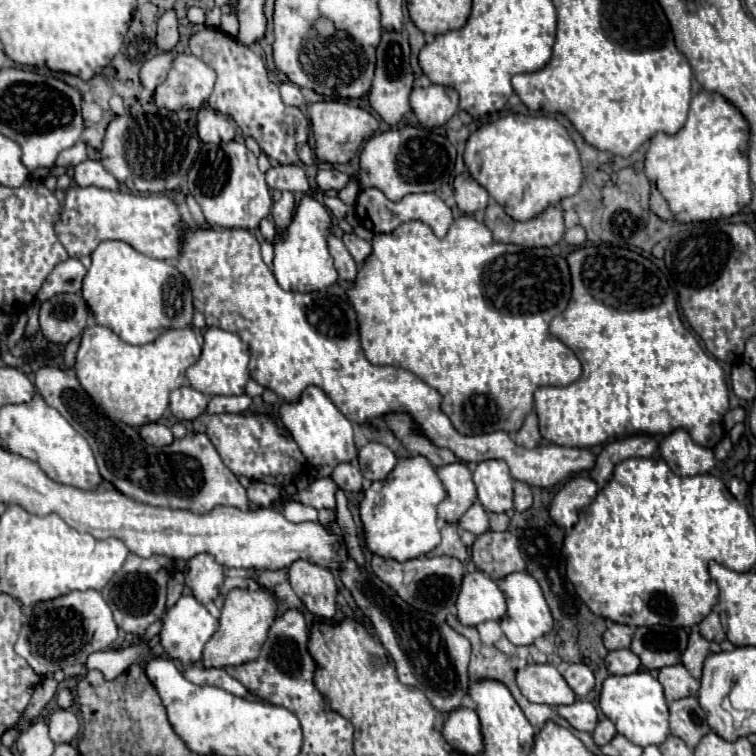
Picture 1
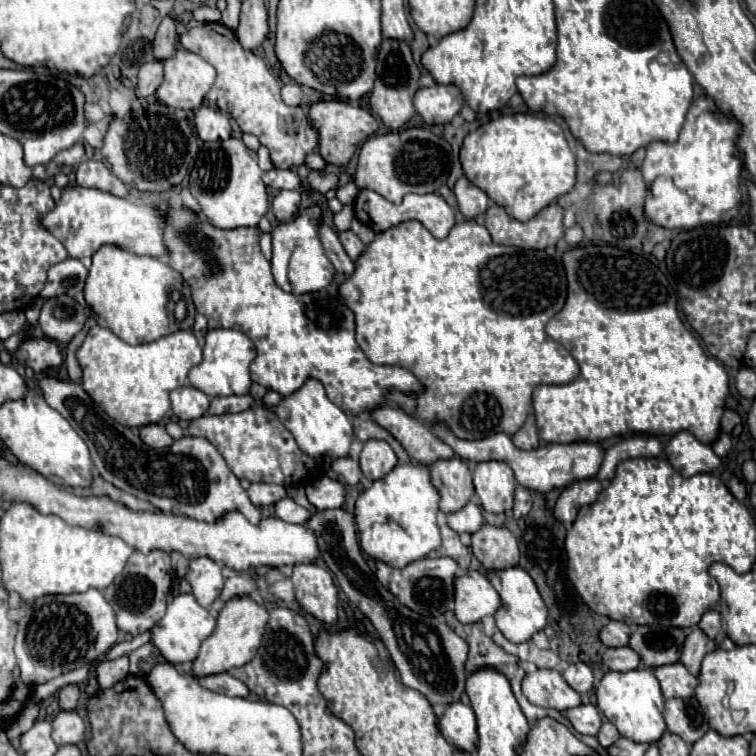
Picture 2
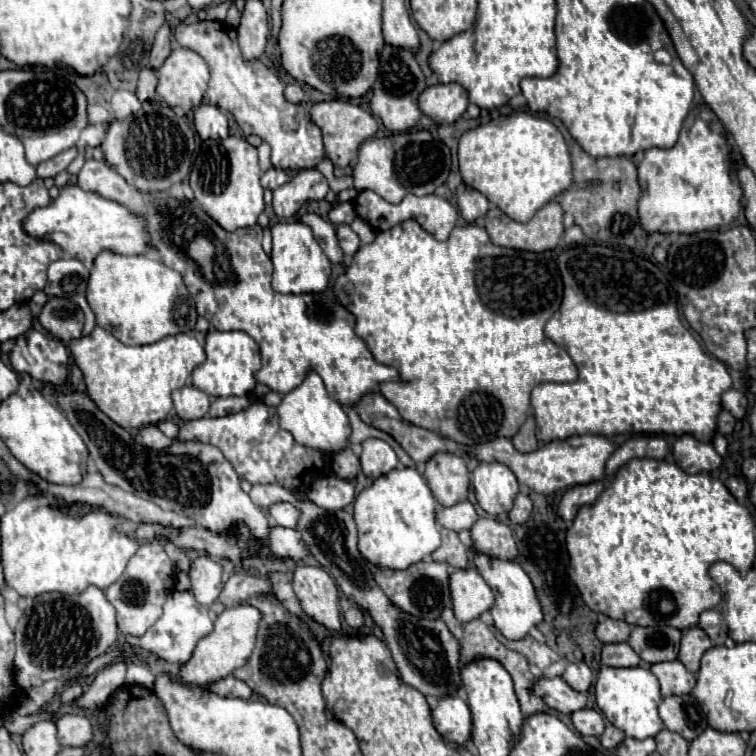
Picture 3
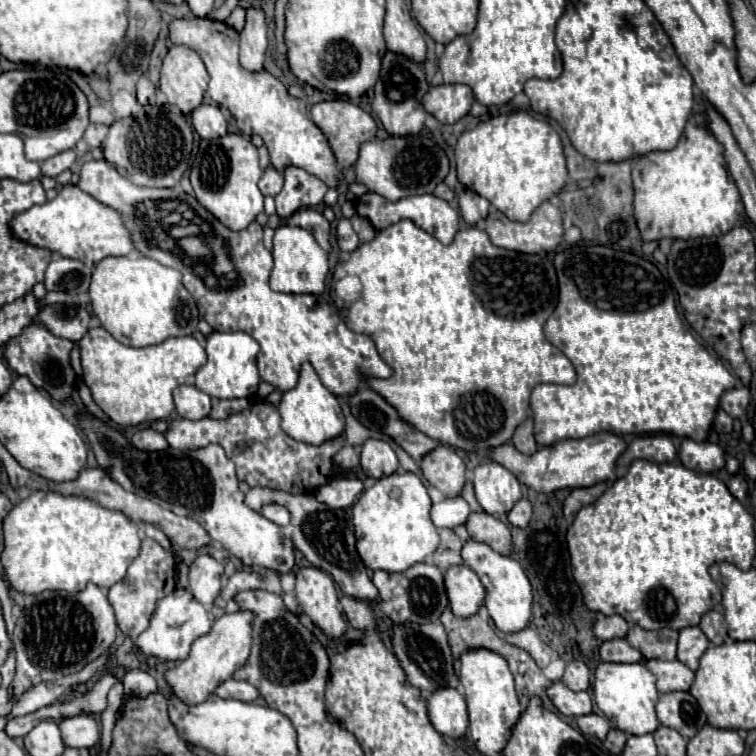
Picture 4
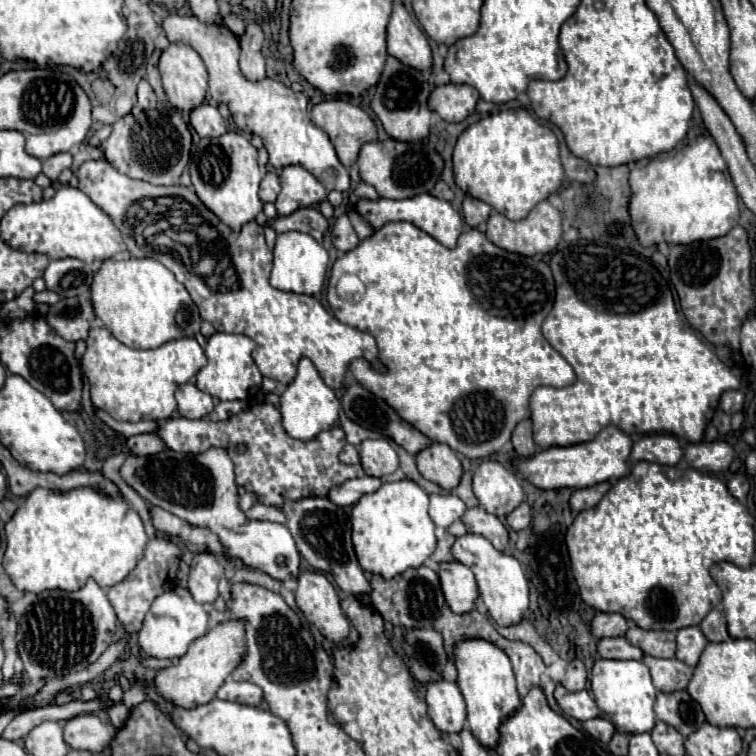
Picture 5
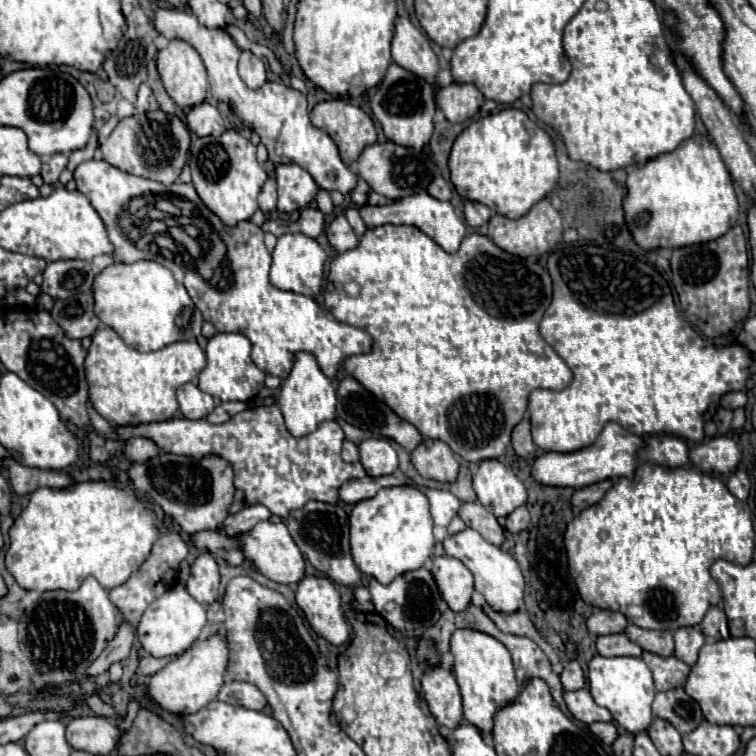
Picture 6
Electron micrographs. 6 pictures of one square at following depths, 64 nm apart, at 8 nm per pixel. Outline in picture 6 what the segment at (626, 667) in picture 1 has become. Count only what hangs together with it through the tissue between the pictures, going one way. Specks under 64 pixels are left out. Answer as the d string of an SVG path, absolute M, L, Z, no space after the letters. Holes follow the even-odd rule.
M626 634L616 636L600 636L596 640L596 648L600 656L640 656L642 648L626 638Z

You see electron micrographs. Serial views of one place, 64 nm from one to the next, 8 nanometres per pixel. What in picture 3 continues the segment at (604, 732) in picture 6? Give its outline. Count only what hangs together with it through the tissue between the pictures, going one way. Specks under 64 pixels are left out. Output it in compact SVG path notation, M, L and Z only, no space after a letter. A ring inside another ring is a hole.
M582 708L570 714L574 728L582 734L582 736L600 736L600 732L604 732L604 718L598 710L594 708Z

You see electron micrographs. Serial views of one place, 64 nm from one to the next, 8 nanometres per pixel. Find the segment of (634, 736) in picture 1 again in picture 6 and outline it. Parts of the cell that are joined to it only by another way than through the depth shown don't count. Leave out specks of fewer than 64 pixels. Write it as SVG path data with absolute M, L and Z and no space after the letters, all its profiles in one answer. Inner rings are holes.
M598 654L588 664L588 680L590 680L590 694L594 696L594 702L610 710L614 722L622 730L638 734L650 726L650 722L654 720L650 706L656 696L656 688L652 682L652 672L642 658L632 658L632 656L604 658Z

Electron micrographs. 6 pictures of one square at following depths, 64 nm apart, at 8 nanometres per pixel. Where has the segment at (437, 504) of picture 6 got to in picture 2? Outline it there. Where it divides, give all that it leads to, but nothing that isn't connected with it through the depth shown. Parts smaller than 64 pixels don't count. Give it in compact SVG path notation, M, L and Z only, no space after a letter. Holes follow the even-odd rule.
M468 502L460 512L452 512L446 516L448 526L456 532L476 532L482 528L484 524L484 516L482 510L476 502Z

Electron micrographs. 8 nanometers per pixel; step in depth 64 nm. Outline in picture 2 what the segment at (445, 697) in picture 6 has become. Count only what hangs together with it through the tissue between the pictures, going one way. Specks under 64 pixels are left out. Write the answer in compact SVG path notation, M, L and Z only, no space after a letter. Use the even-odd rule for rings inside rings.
M462 702L448 704L440 718L440 734L448 740L448 744L464 752L472 752L478 742L474 710Z

